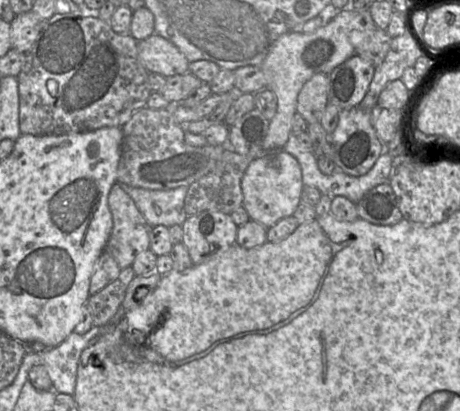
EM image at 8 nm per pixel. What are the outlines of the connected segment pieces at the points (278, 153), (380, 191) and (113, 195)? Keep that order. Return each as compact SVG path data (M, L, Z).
M271 150L251 161L242 177L243 207L250 219L270 228L283 218L293 216L301 203L304 187L298 161L284 150Z
M388 183L368 191L356 203L356 208L358 219L375 225L394 225L403 219L395 194Z
M115 183L108 195L108 205L112 214L113 225L109 239L98 256L90 279L90 295L102 290L115 280L121 270L131 267L135 258L142 252L149 250L150 231L152 226L140 213L131 197Z

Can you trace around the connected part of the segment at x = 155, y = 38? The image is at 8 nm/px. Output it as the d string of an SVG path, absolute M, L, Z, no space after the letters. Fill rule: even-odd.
M152 34L138 41L137 49L139 59L149 73L172 77L188 72L190 62L185 55L162 36Z

